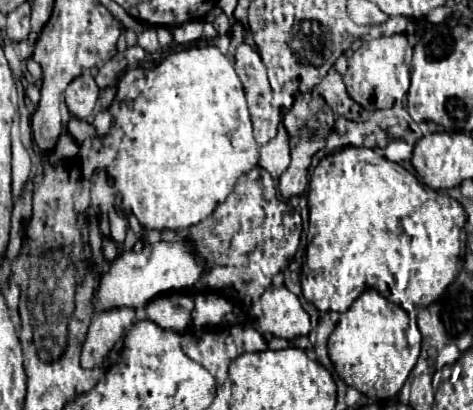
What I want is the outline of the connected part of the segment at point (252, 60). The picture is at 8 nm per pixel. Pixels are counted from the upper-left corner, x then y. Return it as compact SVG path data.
M242 44L234 52L234 66L244 84L254 134L276 134L280 126L280 110L272 106L272 88L260 54L250 44Z

